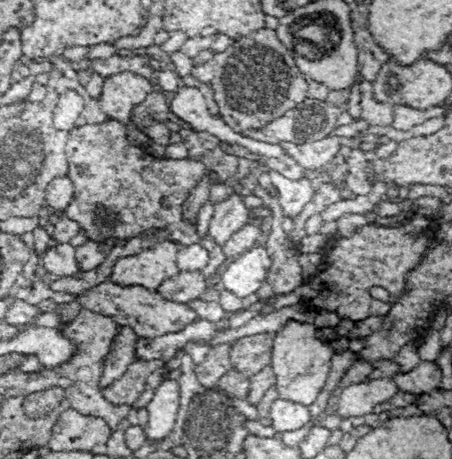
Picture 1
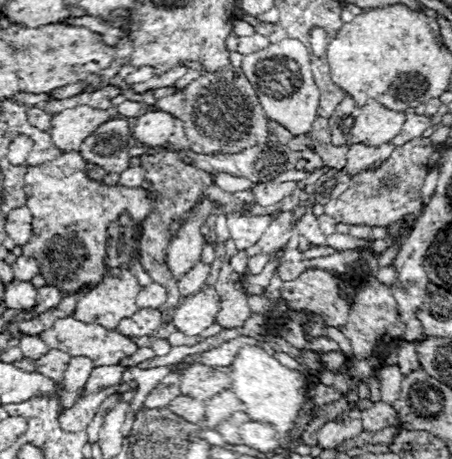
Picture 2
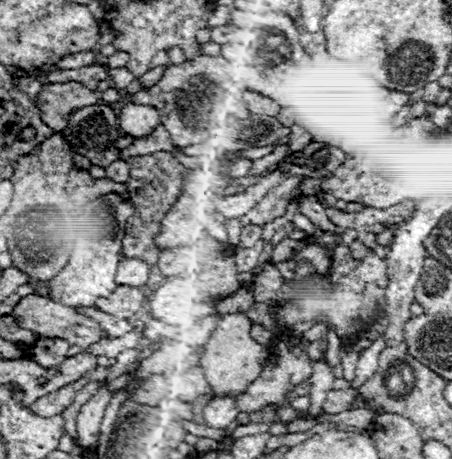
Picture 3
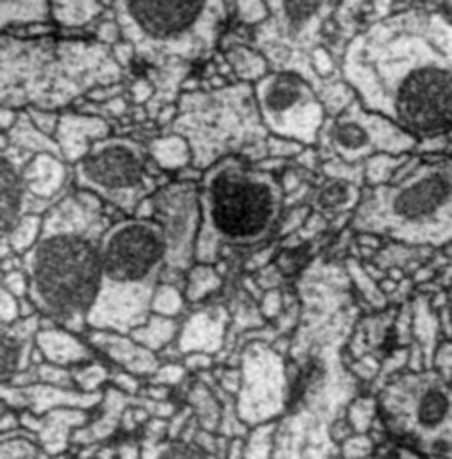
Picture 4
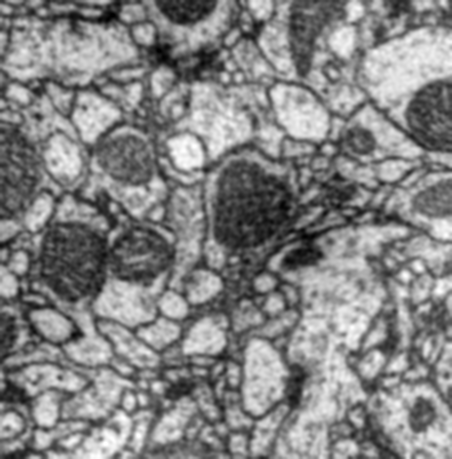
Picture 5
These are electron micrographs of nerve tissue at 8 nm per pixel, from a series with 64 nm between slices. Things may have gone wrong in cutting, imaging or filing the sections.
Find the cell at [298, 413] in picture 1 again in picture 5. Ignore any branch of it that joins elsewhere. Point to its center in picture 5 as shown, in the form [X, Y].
[262, 438]

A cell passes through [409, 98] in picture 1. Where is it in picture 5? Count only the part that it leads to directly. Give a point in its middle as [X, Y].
[370, 137]

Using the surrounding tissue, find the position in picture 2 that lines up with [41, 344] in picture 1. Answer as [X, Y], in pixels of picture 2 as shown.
[1, 378]

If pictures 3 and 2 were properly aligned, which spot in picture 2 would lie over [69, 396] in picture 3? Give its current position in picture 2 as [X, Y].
[92, 406]

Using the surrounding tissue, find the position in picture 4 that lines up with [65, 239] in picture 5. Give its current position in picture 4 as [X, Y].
[55, 252]

